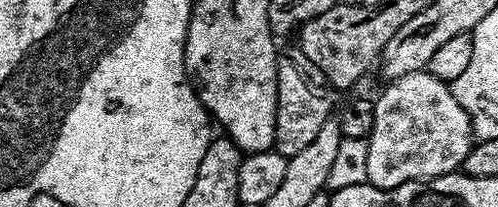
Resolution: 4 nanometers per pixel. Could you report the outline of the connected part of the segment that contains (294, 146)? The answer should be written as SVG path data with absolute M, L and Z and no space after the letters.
M300 46L280 48L277 56L277 112L275 113L275 141L273 147L280 155L292 157L295 153L311 145L312 139L323 129L323 125L334 114L333 111L334 88L330 87L327 77L319 73L319 68L312 61L307 61L307 53L303 53Z

